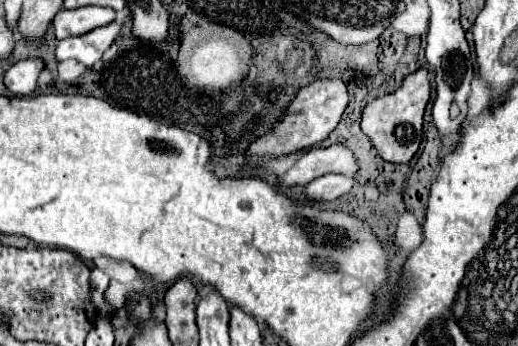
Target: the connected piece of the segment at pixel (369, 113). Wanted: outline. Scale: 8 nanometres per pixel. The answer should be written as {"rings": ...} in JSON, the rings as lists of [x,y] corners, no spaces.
{"rings":[[[418,68],[416,72],[408,74],[400,88],[384,98],[376,98],[366,104],[362,112],[362,130],[376,146],[378,154],[394,164],[410,162],[412,156],[418,152],[418,146],[422,142],[422,122],[424,122],[424,110],[430,100],[430,82],[428,82],[428,70]]]}

